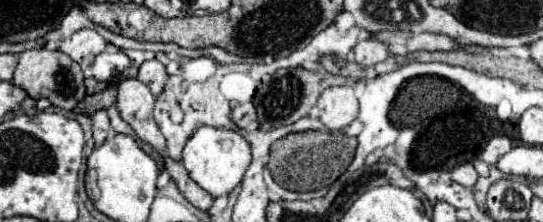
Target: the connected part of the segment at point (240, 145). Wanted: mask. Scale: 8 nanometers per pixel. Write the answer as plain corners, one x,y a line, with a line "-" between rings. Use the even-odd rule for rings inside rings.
198,127
194,135
188,139
182,153
182,163
190,173
190,177
212,197
228,195
242,181
250,161
252,153
248,141
238,131
216,129
216,127

